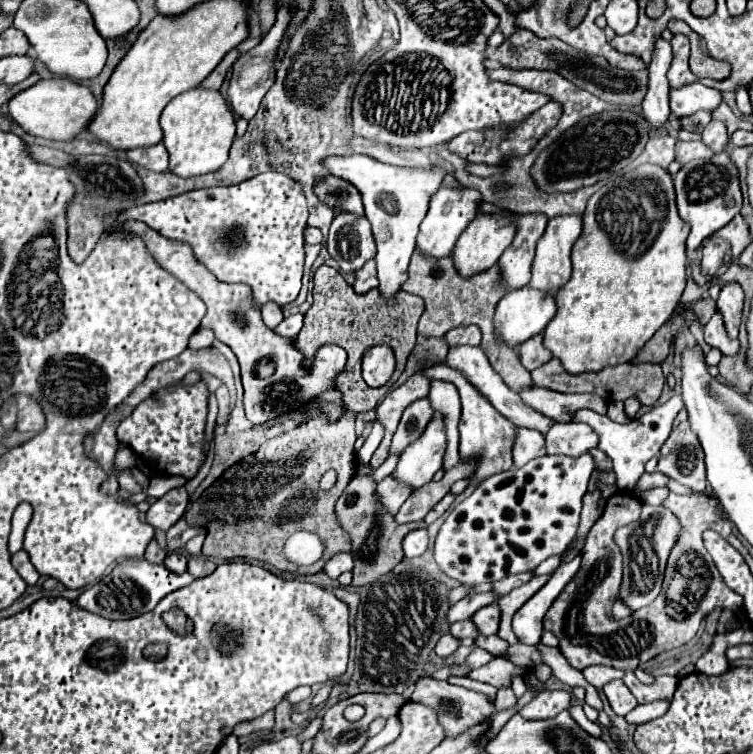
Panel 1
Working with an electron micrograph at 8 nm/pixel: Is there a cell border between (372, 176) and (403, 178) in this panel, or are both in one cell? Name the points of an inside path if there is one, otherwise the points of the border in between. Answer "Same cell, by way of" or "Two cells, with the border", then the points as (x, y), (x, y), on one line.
Same cell, by way of (387, 177)

